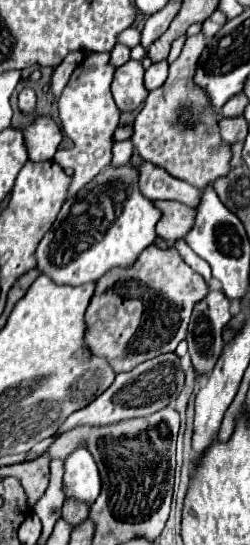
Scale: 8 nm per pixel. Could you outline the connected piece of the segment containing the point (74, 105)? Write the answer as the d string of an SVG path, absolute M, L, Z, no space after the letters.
M92 54L86 58L70 76L60 100L58 100L58 112L64 134L74 142L74 148L62 150L54 154L54 160L60 166L72 166L72 182L68 186L68 196L74 196L80 188L84 188L104 166L110 162L110 148L112 148L112 134L118 126L120 110L114 104L114 98L110 94L110 82L114 68L108 62L108 54Z

